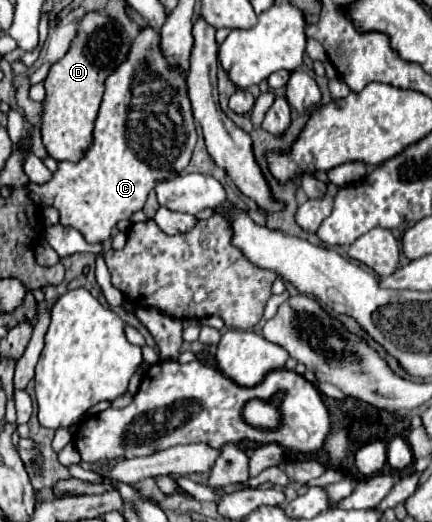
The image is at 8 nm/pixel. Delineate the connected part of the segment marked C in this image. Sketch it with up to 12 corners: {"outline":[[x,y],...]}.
{"outline":[[146,25],[92,145],[30,181],[88,243],[188,165],[186,79]]}

